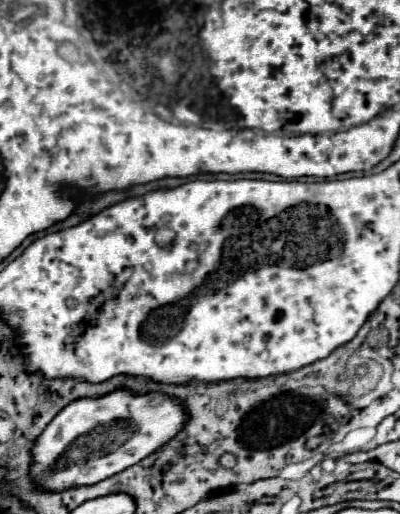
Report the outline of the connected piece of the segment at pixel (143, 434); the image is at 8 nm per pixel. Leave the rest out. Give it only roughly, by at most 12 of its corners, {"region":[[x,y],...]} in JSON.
{"region":[[161,392],[65,406],[31,448],[47,492],[91,486],[185,422]]}

